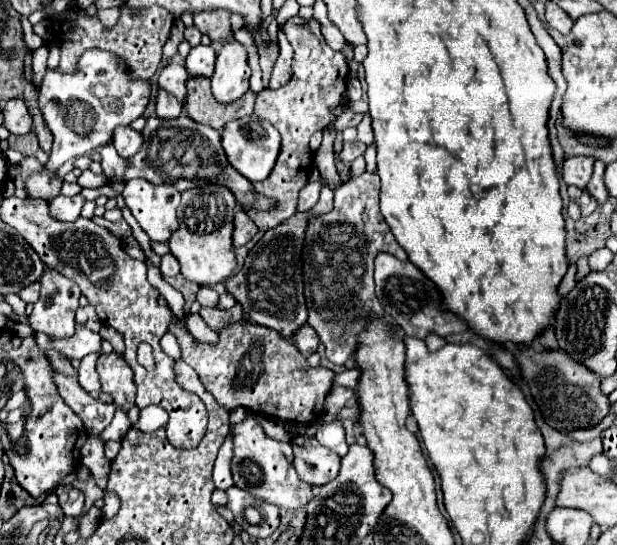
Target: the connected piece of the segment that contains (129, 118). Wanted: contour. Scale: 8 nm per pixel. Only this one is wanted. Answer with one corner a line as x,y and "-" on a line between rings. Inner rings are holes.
90,49
78,61
78,73
58,73
56,69
46,71
40,87
40,111
54,135
52,151
48,163
32,173
24,181
28,199
52,201
60,195
62,181
58,179
58,169
68,161
84,153
92,153
110,143
110,137
118,125
130,125
138,119
148,103
150,83
132,79
126,67
106,51

